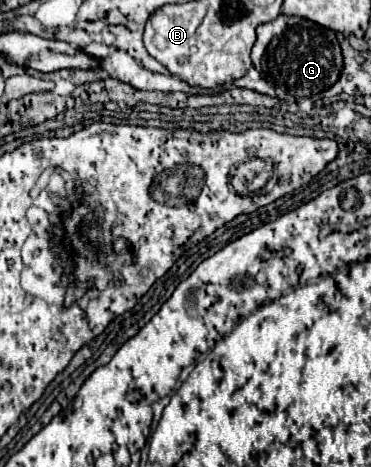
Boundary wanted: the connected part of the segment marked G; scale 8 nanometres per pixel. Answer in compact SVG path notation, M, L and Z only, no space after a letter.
M284 16L260 24L256 28L256 44L252 46L252 64L264 80L286 90L294 98L320 94L334 86L342 74L342 52L336 32L322 28L310 20Z

